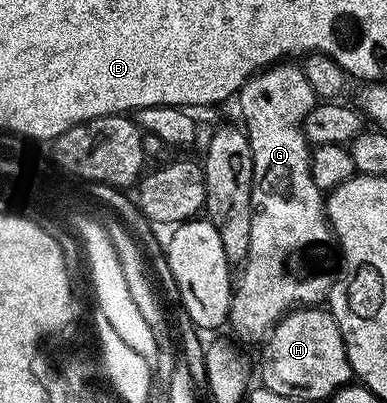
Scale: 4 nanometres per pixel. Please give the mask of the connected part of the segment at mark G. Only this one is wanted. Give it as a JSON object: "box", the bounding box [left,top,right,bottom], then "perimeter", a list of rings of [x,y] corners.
{"box":[227,63,335,343],"perimeter":[[[278,63],[254,73],[235,98],[235,104],[241,108],[240,120],[249,134],[253,156],[251,235],[247,243],[247,255],[239,265],[241,278],[236,278],[233,287],[233,302],[227,322],[228,328],[233,328],[232,336],[241,343],[264,342],[273,326],[285,314],[293,309],[320,306],[333,290],[335,241],[325,215],[325,197],[312,178],[311,146],[303,128],[307,115],[318,103],[315,91],[311,91],[311,83],[307,83],[304,68],[297,63]]]}

